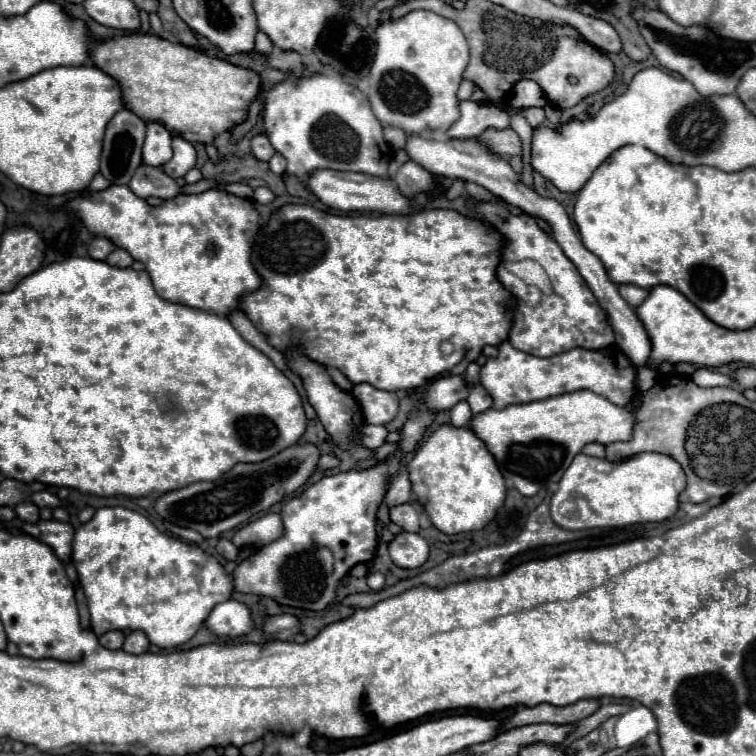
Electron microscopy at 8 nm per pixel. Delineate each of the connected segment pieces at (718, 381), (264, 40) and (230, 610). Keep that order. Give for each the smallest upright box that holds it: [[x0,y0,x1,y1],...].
[[692,369,738,387],[256,31,274,55],[204,599,252,637]]

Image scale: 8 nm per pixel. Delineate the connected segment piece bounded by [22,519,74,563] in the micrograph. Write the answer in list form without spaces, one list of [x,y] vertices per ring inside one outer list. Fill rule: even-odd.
[[[56,519],[50,521],[38,521],[36,525],[22,525],[22,531],[32,535],[34,539],[46,543],[48,547],[52,547],[52,551],[62,559],[62,563],[66,563],[70,559],[70,551],[72,551],[72,539],[74,539],[74,527],[70,523],[62,523]]]

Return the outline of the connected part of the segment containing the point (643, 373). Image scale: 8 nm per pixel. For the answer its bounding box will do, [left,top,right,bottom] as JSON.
[636,367,656,393]

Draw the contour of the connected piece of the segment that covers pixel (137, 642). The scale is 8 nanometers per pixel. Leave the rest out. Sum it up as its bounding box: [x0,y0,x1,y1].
[124,631,150,655]

